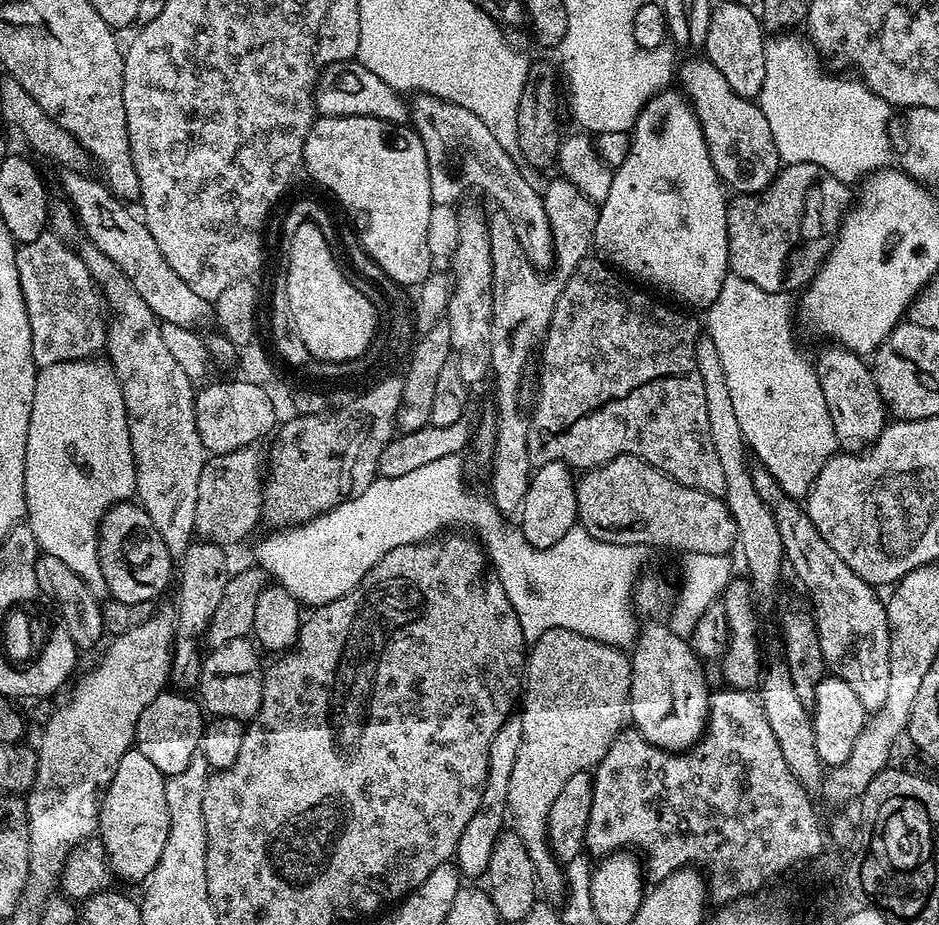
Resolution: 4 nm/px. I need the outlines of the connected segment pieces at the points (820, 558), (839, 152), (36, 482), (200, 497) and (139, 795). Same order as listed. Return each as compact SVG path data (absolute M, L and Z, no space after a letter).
M756 466L751 471L754 490L768 503L778 534L782 534L787 567L792 567L810 601L827 671L842 678L842 682L858 694L858 702L862 702L865 713L877 712L882 702L886 702L890 683L890 630L885 601L882 596L880 600L876 593L879 591L873 585L858 578L858 574L830 550L830 542L818 534L799 499L784 493L765 467Z
M788 30L773 35L765 43L766 78L758 97L762 114L766 114L766 122L770 122L770 134L774 134L774 146L778 146L781 161L784 164L814 162L814 166L830 170L834 178L845 182L859 181L869 172L889 167L894 156L888 137L888 122L894 115L893 105L887 104L863 82L844 84L841 88L812 88L812 71L816 68L818 52L803 35L795 36L794 33Z
M96 358L71 360L37 371L24 471L26 519L36 539L37 549L43 554L54 554L54 558L70 566L70 570L74 570L74 574L86 580L94 590L104 585L96 541L100 519L115 504L131 501L136 490L136 459L130 442L126 402L111 363L100 362Z
M253 446L239 448L233 452L217 452L205 459L198 478L197 509L195 510L195 535L213 544L229 546L247 538L262 518L262 452Z
M130 750L118 762L114 770L114 778L107 788L103 789L100 797L100 823L98 839L103 842L108 855L108 867L112 869L113 877L124 880L147 881L148 877L158 866L158 858L162 858L162 849L166 847L166 834L170 830L170 814L166 810L166 777L160 773L158 766L146 758L146 754Z

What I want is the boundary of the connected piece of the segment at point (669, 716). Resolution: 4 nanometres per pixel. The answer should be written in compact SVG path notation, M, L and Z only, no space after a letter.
M668 622L662 624L648 624L646 623L639 629L635 643L630 648L630 659L632 662L632 681L630 682L630 694L628 695L628 716L630 717L630 724L635 731L642 734L642 738L654 746L664 749L665 752L683 752L684 749L692 747L701 736L704 735L704 725L708 722L708 697L710 695L710 687L704 681L704 668L701 657L697 656L693 650L691 643L687 639L679 637L678 634L671 629Z

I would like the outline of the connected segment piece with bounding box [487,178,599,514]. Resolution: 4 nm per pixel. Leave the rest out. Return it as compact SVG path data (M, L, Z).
M555 178L549 182L545 188L542 188L542 195L544 197L544 206L546 208L546 218L550 221L551 240L554 242L555 258L553 260L553 267L550 274L545 274L541 269L536 268L526 258L526 254L522 254L522 246L518 246L518 238L514 238L514 226L510 226L510 218L506 218L506 214L498 216L493 211L491 215L487 217L488 222L488 237L490 238L490 266L492 267L492 281L490 282L490 294L492 295L492 321L490 322L490 358L492 359L492 370L490 373L491 379L496 379L496 400L500 403L498 407L498 423L496 426L496 449L492 451L492 459L490 461L490 467L492 467L492 490L490 490L490 497L494 506L505 514L512 514L519 509L520 503L524 500L524 495L528 489L528 478L533 471L534 466L530 462L528 457L528 434L530 431L530 420L520 413L520 379L524 376L524 367L528 364L528 355L532 352L532 344L536 344L540 339L549 335L552 326L552 315L554 314L554 306L558 302L560 292L564 289L564 283L567 282L579 268L581 261L587 259L591 248L595 241L595 234L597 228L597 218L599 216L598 208L593 201L587 200L582 194L582 190L578 186L574 186L570 181L563 178Z

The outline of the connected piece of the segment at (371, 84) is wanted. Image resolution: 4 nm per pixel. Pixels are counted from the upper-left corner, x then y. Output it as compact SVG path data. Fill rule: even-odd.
M355 58L326 65L316 80L314 99L320 116L369 116L401 126L410 120L409 101Z

